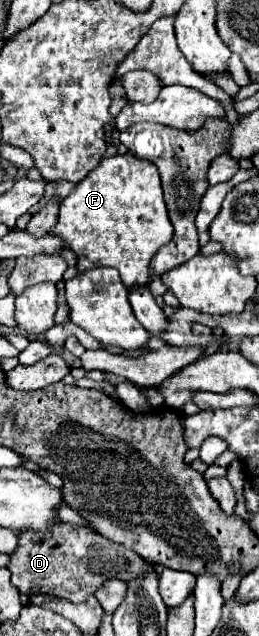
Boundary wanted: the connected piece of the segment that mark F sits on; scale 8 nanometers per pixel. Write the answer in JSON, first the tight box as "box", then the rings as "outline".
{"box":[50,153,172,289],"outline":[[[134,153],[114,155],[110,159],[102,159],[92,173],[60,203],[58,223],[50,231],[60,237],[68,249],[72,249],[78,257],[78,271],[88,271],[96,267],[114,267],[120,271],[122,283],[126,289],[148,285],[150,283],[150,261],[158,253],[158,249],[172,239],[172,223],[168,219],[168,211],[162,197],[160,175],[158,169],[150,161],[140,161]]]}

